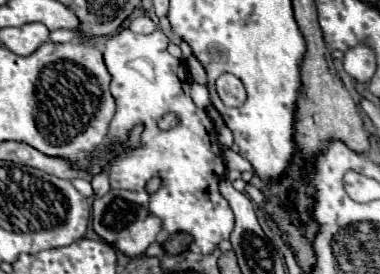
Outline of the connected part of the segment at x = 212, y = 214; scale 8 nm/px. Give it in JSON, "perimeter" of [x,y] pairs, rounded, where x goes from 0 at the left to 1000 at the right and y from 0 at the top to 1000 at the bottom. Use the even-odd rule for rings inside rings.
{"perimeter":[[[316,109],[295,139],[284,139],[274,168],[274,226],[284,263],[295,270],[295,343],[305,358],[305,416],[289,445],[289,482],[279,504],[279,526],[300,526],[300,511],[332,511],[337,474],[353,453],[379,453],[384,474],[374,489],[374,533],[353,555],[337,555],[332,569],[316,569],[311,584],[295,591],[289,606],[289,679],[295,686],[332,686],[332,693],[379,693],[389,657],[421,650],[421,686],[395,708],[395,774],[426,803],[426,832],[447,854],[458,847],[495,847],[511,861],[511,883],[532,905],[537,927],[558,920],[584,876],[600,876],[611,839],[616,839],[616,788],[600,752],[600,737],[579,715],[574,701],[574,664],[589,650],[595,606],[579,562],[579,526],[568,504],[563,453],[537,438],[537,409],[505,372],[500,358],[500,292],[489,270],[484,234],[447,204],[437,182],[442,139],[411,109],[400,124],[353,124],[347,109]],[[453,409],[468,431],[468,453],[426,474],[416,460],[416,438]]]}

